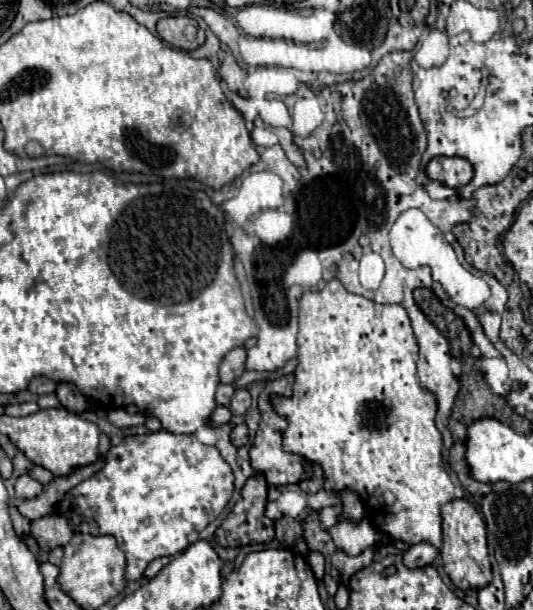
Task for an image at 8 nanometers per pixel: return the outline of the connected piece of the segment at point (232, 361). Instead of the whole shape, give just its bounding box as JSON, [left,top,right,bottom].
[220,348,246,384]

